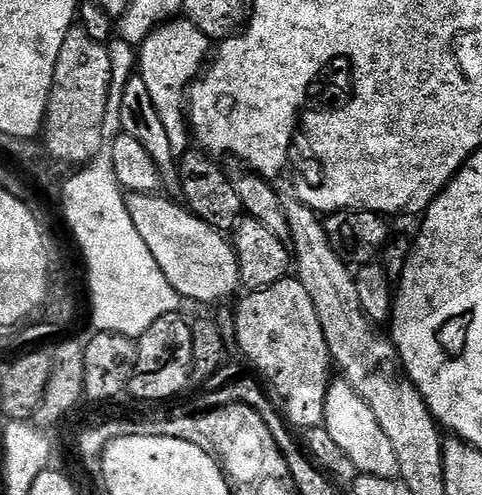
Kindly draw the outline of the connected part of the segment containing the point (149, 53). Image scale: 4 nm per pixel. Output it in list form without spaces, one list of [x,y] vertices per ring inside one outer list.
[[[173,18],[156,27],[138,47],[137,53],[139,53],[138,75],[146,83],[151,102],[154,103],[155,110],[166,127],[171,154],[174,159],[180,160],[191,146],[186,90],[204,69],[211,54],[211,41],[190,20]]]

